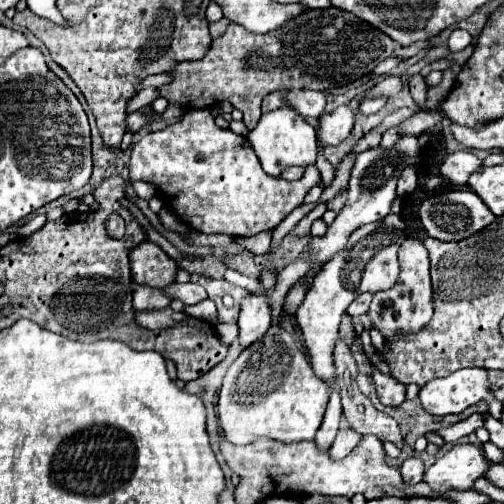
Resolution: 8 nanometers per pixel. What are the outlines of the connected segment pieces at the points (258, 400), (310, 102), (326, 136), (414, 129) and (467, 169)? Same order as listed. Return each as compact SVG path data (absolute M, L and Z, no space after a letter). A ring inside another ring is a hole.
M271 326L267 334L253 342L241 356L231 364L231 368L225 374L223 386L219 390L219 402L217 402L217 414L221 420L221 428L225 432L225 438L233 444L247 444L249 440L267 436L281 442L299 442L299 440L313 440L317 428L321 426L327 402L329 402L329 382L319 378L309 358L295 346L295 340L291 334L287 334L281 326Z
M289 90L283 100L291 104L299 114L309 118L321 116L325 108L325 94L313 90Z
M339 106L337 110L319 118L319 140L321 144L339 144L343 142L355 124L355 112L349 106Z
M417 112L417 114L409 116L407 120L399 122L399 128L403 128L407 134L419 136L421 132L435 128L439 120L441 120L441 114L439 112Z
M455 152L449 154L443 164L441 164L441 176L443 180L447 180L449 184L455 186L465 186L469 174L481 166L483 162L473 154L473 152Z

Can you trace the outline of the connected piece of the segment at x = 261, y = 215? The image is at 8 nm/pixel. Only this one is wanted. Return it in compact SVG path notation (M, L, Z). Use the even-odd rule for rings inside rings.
M193 108L179 122L149 132L133 146L129 180L153 184L163 204L191 230L237 238L277 228L289 212L303 204L307 192L321 182L321 172L317 164L309 164L297 182L267 176L245 136L219 128L209 110Z

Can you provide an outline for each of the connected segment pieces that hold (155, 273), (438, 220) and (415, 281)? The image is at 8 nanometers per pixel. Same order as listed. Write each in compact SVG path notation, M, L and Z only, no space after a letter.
M143 240L129 252L131 272L137 284L169 284L169 280L175 280L177 264L171 260L157 244Z
M449 190L445 194L427 196L419 206L419 218L421 218L427 234L431 238L443 240L443 242L453 242L453 240L457 242L457 240L469 238L495 220L493 212L489 212L489 208L483 204L483 200L471 190Z
M409 238L399 246L399 266L401 266L401 272L399 272L395 286L385 292L377 292L367 312L371 326L377 328L387 342L393 340L395 334L401 334L401 336L417 334L429 324L435 312L433 286L431 286L431 276L429 276L429 254L419 240Z

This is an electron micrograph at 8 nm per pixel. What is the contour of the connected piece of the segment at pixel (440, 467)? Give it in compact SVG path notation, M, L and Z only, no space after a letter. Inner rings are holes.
M455 444L437 462L425 470L425 480L433 488L457 488L469 490L473 480L483 476L489 468L489 460L483 456L483 448L475 444Z

